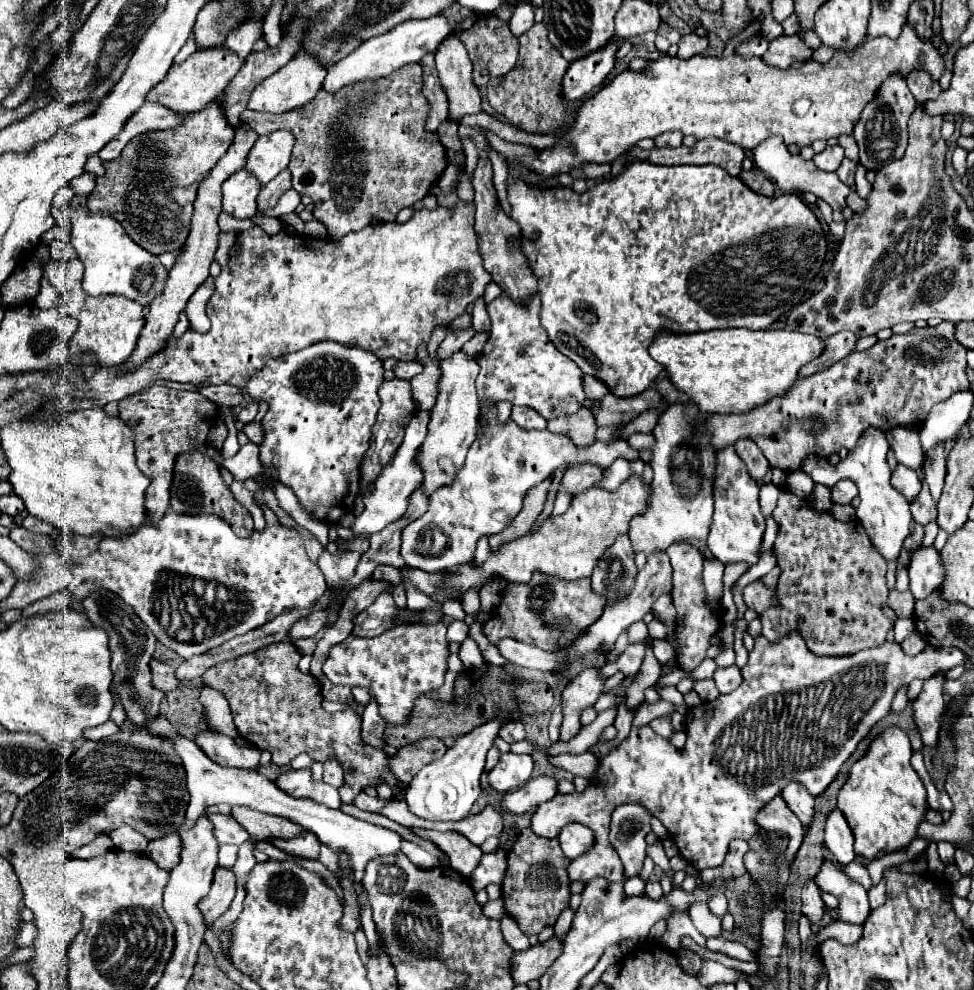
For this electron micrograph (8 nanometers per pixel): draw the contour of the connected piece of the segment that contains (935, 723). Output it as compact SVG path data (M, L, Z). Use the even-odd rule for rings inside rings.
M943 674L925 680L921 694L913 700L913 720L925 748L935 748L939 742L939 718L947 706L947 700L941 694L943 680Z

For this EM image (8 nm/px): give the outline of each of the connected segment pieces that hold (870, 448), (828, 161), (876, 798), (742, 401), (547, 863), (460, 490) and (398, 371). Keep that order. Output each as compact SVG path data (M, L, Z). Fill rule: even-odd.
M869 430L867 434L863 434L859 438L855 450L849 452L849 456L845 460L841 460L835 468L827 460L811 456L803 464L803 472L809 474L815 480L815 484L823 484L829 488L832 488L840 480L853 480L857 484L859 498L861 498L861 504L857 506L855 516L863 524L871 544L879 550L879 554L885 560L897 560L899 552L903 548L903 540L909 536L909 524L913 522L913 518L911 518L909 502L903 498L903 494L899 494L889 484L891 468L885 460L887 450L889 450L889 444L885 440L885 434L881 430Z
M837 144L837 146L827 146L823 152L815 154L813 156L813 162L819 170L825 170L825 172L835 172L841 164L841 160L845 158L843 154L843 148Z
M891 726L877 736L867 754L853 764L849 780L837 796L837 808L843 812L855 836L855 854L865 858L865 866L879 858L879 854L905 850L911 840L917 838L917 828L925 820L929 810L927 790L909 760L911 744L907 734Z
M725 328L725 330L709 330L709 332L697 332L697 334L667 334L667 332L659 332L659 336L655 338L655 342L651 344L649 348L649 354L653 360L657 360L669 374L671 382L681 390L685 392L689 398L693 398L693 402L699 406L699 410L703 410L705 414L743 414L743 412L749 412L753 408L759 408L763 404L767 404L771 398L777 398L777 396L783 396L797 380L799 376L799 368L805 366L809 360L817 358L825 348L825 342L813 334L803 334L803 332L793 332L793 330L775 330L775 328L767 328L767 330L757 330L757 332L751 332L747 328Z
M531 828L519 832L517 842L507 852L507 872L501 882L503 902L507 914L519 924L519 930L525 936L539 934L543 926L553 926L559 914L569 908L569 876L567 866L571 864L569 858L561 852L557 838L543 838L537 836Z
M479 400L479 410L481 410L481 418L487 420L485 422L487 426L479 428L477 438L467 454L465 466L457 472L455 480L449 486L439 488L429 498L429 510L421 518L409 522L407 528L403 528L401 556L403 556L405 564L411 568L419 568L423 572L439 572L443 568L453 568L453 566L461 566L461 564L471 562L475 556L477 540L483 536L503 532L511 524L511 520L519 514L527 490L531 490L533 486L543 482L543 478L551 476L557 470L557 466L565 466L567 458L577 458L577 464L579 462L595 462L599 466L609 466L615 458L625 458L625 460L633 460L631 462L631 476L643 474L645 464L641 460L637 460L639 458L637 452L633 452L624 439L608 443L595 442L587 448L577 448L577 446L571 446L571 442L567 442L567 438L563 438L559 434L551 434L549 430L523 430L511 420L501 424L497 420L497 408L493 404L485 404L485 400ZM431 528L439 528L443 534L431 534Z
M413 360L413 362L397 362L393 372L395 372L395 378L401 378L401 380L411 380L413 376L417 376L419 372L423 370L423 366Z

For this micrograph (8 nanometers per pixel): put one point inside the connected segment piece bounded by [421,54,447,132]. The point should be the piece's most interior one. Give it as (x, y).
(437, 102)

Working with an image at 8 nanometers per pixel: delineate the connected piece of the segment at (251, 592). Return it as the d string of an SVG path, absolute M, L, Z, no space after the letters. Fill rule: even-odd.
M167 510L159 522L143 526L133 534L123 538L103 538L99 548L81 558L79 564L75 564L73 556L67 552L73 544L71 534L59 534L55 544L63 562L71 566L73 572L73 580L65 588L71 598L83 600L99 588L111 590L135 610L161 644L183 658L203 654L239 634L245 634L247 630L253 630L255 626L263 626L263 622L269 622L275 614L283 614L291 608L313 606L327 590L319 566L305 554L299 532L281 524L265 526L261 532L253 530L249 538L241 538L231 530L231 526L227 526L227 522L223 522L223 518L215 518L213 514L185 516Z

